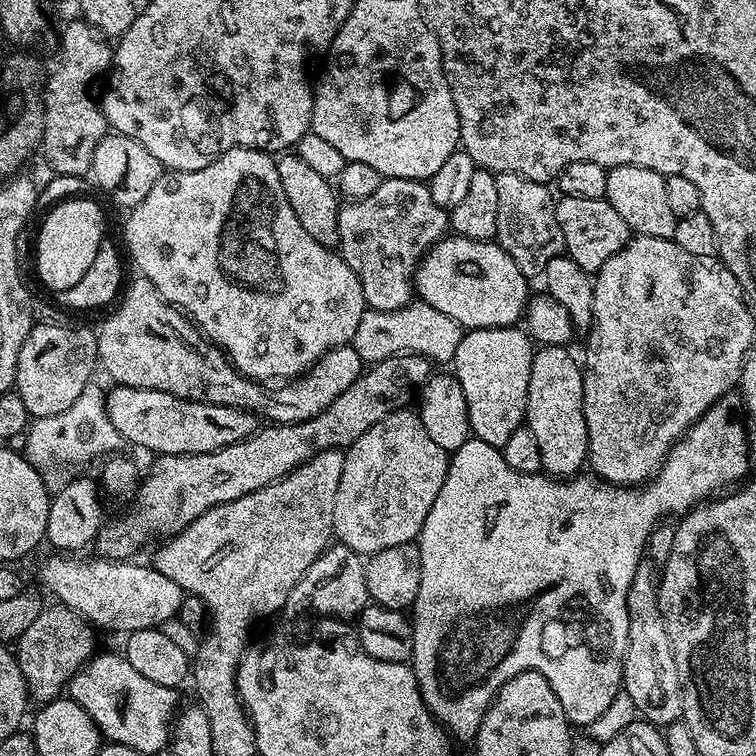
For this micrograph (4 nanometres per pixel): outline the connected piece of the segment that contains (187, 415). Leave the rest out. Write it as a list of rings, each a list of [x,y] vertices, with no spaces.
[[[116,386],[104,397],[110,422],[118,430],[121,441],[137,444],[151,454],[181,456],[222,450],[234,442],[242,442],[258,427],[254,412],[234,406],[214,406],[166,394],[162,390],[142,390],[130,386]]]

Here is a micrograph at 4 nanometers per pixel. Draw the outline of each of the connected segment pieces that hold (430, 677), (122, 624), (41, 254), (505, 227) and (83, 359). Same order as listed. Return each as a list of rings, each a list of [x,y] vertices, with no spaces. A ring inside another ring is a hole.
[[[729,394],[723,396],[721,400],[716,400],[700,417],[692,423],[692,427],[684,433],[683,437],[676,441],[676,445],[668,451],[667,456],[664,457],[664,463],[660,465],[658,471],[647,482],[641,483],[639,486],[621,486],[619,484],[607,484],[595,474],[577,474],[571,478],[553,478],[547,474],[535,472],[534,474],[522,474],[518,470],[514,470],[506,462],[503,451],[501,449],[490,446],[481,440],[470,438],[462,446],[458,446],[458,450],[451,453],[448,461],[448,469],[446,470],[446,478],[442,482],[442,490],[438,490],[438,498],[434,498],[434,506],[430,506],[430,514],[426,514],[426,522],[422,522],[422,530],[418,537],[418,547],[420,549],[420,557],[422,558],[422,586],[418,586],[418,598],[416,603],[410,609],[410,619],[412,622],[412,637],[414,638],[414,646],[412,647],[411,666],[416,675],[416,681],[420,687],[422,698],[426,702],[429,710],[433,716],[444,725],[449,737],[453,741],[468,740],[468,742],[475,741],[476,732],[480,728],[482,718],[486,714],[486,710],[492,704],[492,699],[498,694],[498,690],[502,686],[506,686],[506,682],[510,682],[510,678],[514,678],[523,672],[537,672],[546,678],[546,682],[550,682],[550,686],[554,690],[554,694],[558,694],[558,698],[562,702],[562,710],[566,714],[569,725],[587,726],[592,724],[602,714],[602,710],[606,710],[606,706],[610,706],[610,702],[614,702],[617,692],[621,691],[622,681],[624,679],[624,655],[628,649],[628,615],[626,614],[626,594],[628,587],[634,580],[635,571],[641,561],[645,559],[646,549],[648,548],[648,539],[651,537],[651,532],[654,531],[657,524],[665,518],[676,518],[685,512],[692,511],[697,504],[715,497],[721,490],[727,489],[729,486],[736,486],[745,479],[744,475],[748,472],[748,458],[750,458],[750,451],[748,448],[748,421],[746,419],[746,407],[743,399],[739,395]]]
[[[52,554],[48,561],[40,568],[40,580],[53,592],[55,599],[61,604],[67,605],[68,608],[73,608],[83,620],[87,620],[93,628],[97,630],[103,630],[103,628],[109,628],[112,632],[121,632],[121,634],[127,634],[130,632],[137,632],[138,630],[146,630],[147,628],[159,628],[162,624],[167,622],[168,619],[174,619],[180,615],[180,607],[185,598],[184,589],[178,586],[178,582],[166,572],[159,572],[156,567],[149,566],[148,568],[144,564],[132,564],[136,562],[129,562],[128,560],[106,560],[103,558],[95,558],[96,560],[84,560],[79,564],[79,559],[73,558],[68,554]]]
[[[64,200],[54,205],[45,214],[36,236],[36,272],[41,282],[53,288],[56,294],[74,286],[74,282],[86,274],[90,262],[94,262],[94,254],[98,254],[105,240],[104,212],[94,201]]]
[[[509,172],[495,173],[498,182],[498,222],[495,243],[500,245],[510,258],[529,278],[539,277],[544,267],[555,256],[564,252],[562,230],[556,217],[556,200],[551,196],[549,185],[539,184]]]
[[[37,323],[30,330],[29,337],[18,351],[17,378],[14,391],[17,392],[26,406],[29,417],[62,414],[69,406],[74,406],[93,379],[92,371],[97,371],[98,357],[96,355],[96,332],[88,328],[67,328],[64,324]]]

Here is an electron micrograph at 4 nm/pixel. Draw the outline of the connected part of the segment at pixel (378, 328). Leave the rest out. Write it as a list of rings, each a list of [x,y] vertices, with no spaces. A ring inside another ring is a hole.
[[[413,302],[394,311],[365,309],[350,346],[366,364],[385,360],[386,357],[404,355],[407,352],[425,356],[438,364],[451,363],[455,359],[463,333],[461,325],[440,310],[423,302]]]

